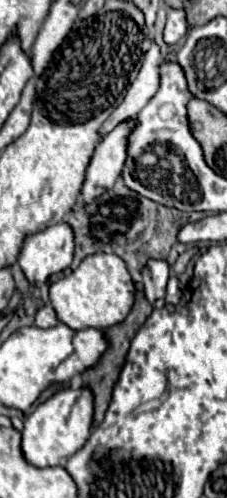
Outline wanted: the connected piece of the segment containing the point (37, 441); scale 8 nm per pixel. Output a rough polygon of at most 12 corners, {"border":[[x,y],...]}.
{"border":[[67,388],[25,418],[21,450],[65,466],[91,434],[89,390]]}

